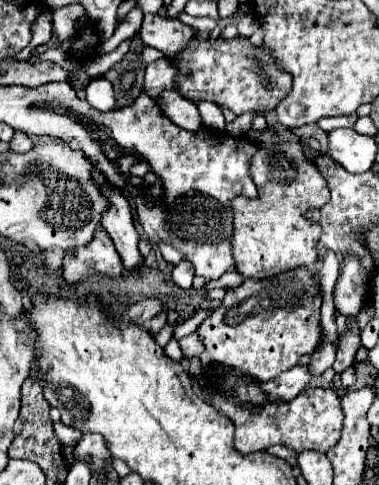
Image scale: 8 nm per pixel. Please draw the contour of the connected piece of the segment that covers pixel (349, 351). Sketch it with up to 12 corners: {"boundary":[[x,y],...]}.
{"boundary":[[356,328],[340,340],[334,370],[342,374],[354,366],[360,334]]}

